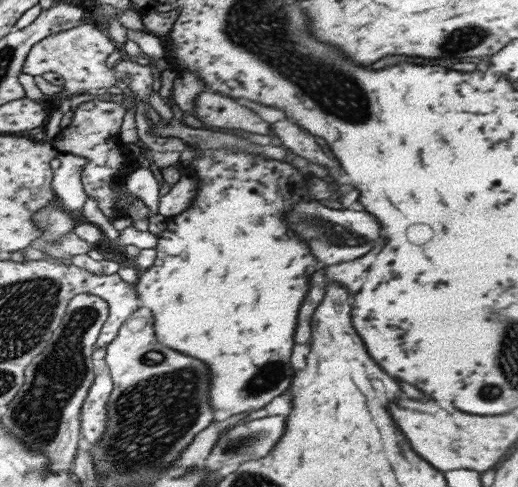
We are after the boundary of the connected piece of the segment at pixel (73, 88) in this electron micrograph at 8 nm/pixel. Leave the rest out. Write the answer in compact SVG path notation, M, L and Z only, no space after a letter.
M79 24L77 27L48 35L37 45L31 46L26 54L22 73L33 77L49 72L60 75L64 79L62 90L54 95L53 101L80 93L92 93L101 87L111 88L118 80L114 69L107 67L105 63L105 59L115 50L117 47L103 31L97 30L91 24Z

